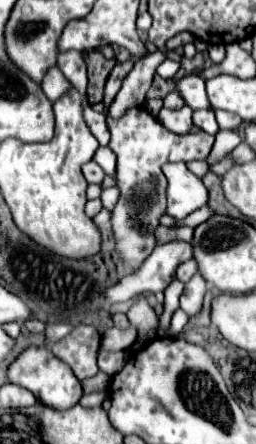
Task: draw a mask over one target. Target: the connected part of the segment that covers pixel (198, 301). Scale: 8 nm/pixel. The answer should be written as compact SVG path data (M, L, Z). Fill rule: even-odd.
M196 273L184 287L184 293L180 297L180 309L186 311L186 315L196 315L198 309L202 307L202 297L208 289L208 283L204 281L204 277L200 277L200 273Z

